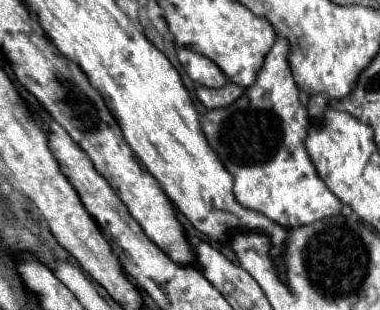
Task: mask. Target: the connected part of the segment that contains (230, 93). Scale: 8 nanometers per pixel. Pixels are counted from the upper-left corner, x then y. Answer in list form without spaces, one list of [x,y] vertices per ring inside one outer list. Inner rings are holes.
[[[226,82],[222,88],[206,88],[206,86],[198,86],[196,88],[196,98],[208,108],[222,108],[232,104],[236,98],[240,98],[244,92],[242,86],[236,86],[232,82]]]

